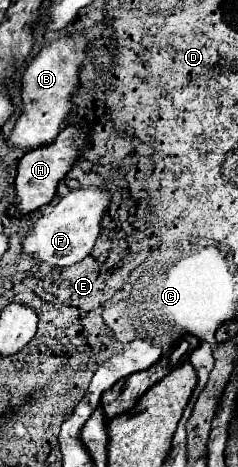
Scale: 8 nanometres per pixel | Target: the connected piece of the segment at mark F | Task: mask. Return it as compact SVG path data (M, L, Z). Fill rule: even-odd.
M89 186L71 190L67 196L63 196L51 210L47 210L29 230L23 252L35 256L41 262L53 264L53 266L71 266L81 262L85 256L89 256L99 230L105 210L111 204L111 190L103 186Z

